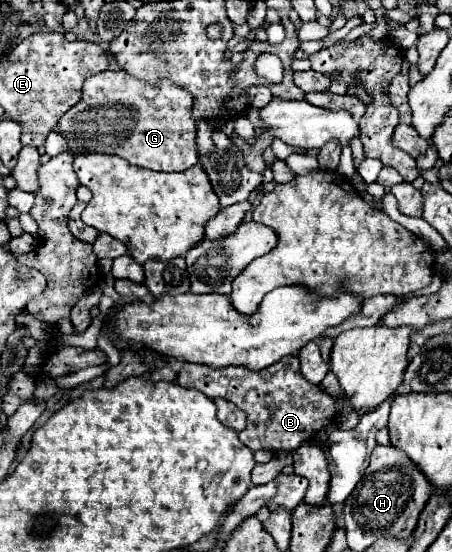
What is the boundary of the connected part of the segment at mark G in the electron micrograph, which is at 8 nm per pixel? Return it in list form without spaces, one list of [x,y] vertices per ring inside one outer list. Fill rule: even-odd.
[[[102,71],[84,81],[80,101],[70,107],[58,121],[56,131],[68,139],[68,153],[108,153],[126,159],[132,165],[154,171],[184,171],[198,161],[196,151],[196,123],[190,117],[192,95],[184,93],[172,81],[158,81],[156,85],[130,77],[124,71]]]

